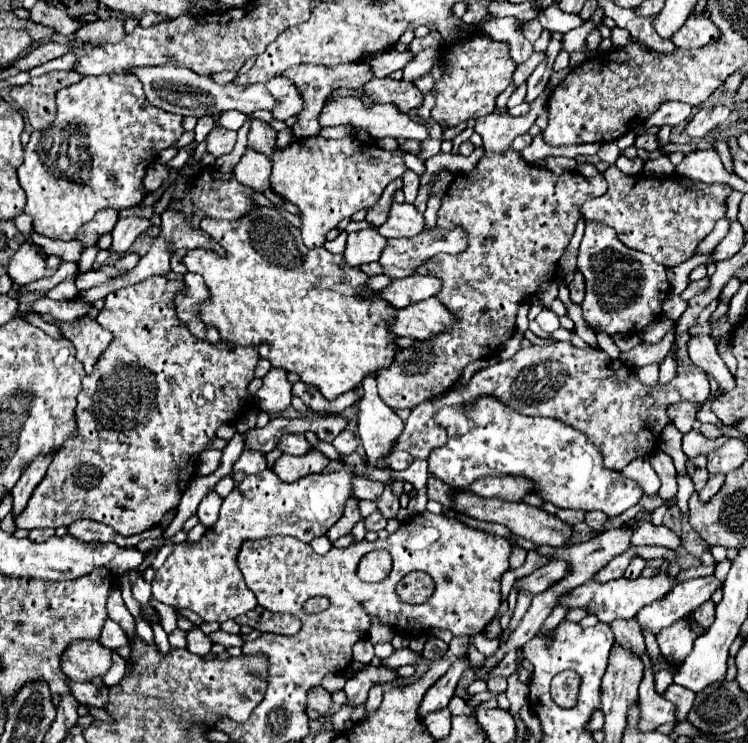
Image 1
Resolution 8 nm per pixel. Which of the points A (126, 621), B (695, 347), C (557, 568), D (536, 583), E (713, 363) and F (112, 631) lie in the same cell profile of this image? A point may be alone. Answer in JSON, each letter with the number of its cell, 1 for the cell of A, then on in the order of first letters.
{"A":1,"B":2,"C":3,"D":3,"E":2,"F":4}

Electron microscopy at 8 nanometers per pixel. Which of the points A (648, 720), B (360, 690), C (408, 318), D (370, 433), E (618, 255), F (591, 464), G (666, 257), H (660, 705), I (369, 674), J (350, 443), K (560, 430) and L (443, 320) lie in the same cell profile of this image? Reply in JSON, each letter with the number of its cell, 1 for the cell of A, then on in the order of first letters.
{"A":1,"B":2,"C":3,"D":4,"E":5,"F":6,"G":7,"H":1,"I":2,"J":8,"K":6,"L":3}

